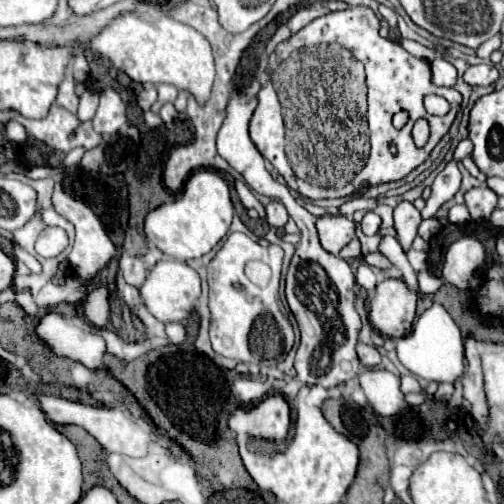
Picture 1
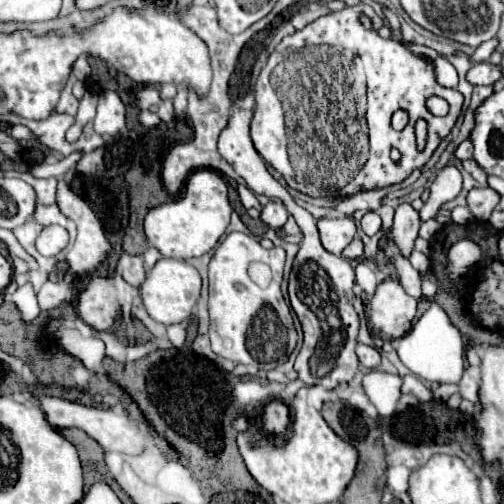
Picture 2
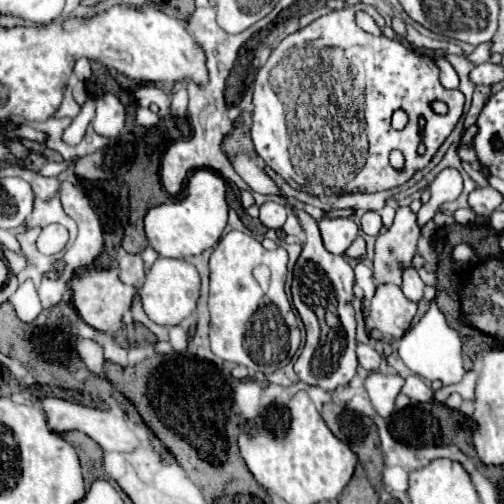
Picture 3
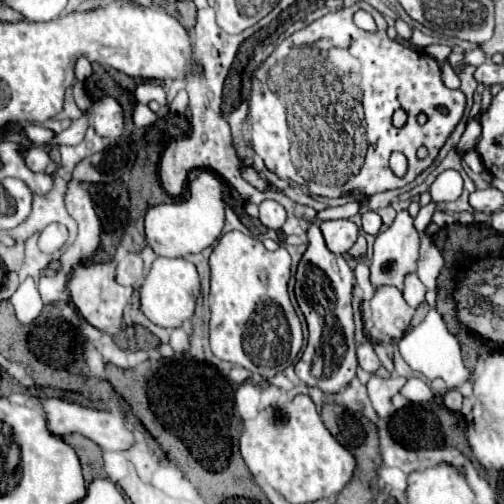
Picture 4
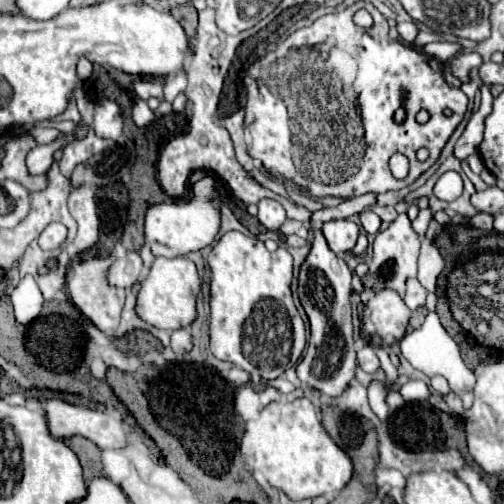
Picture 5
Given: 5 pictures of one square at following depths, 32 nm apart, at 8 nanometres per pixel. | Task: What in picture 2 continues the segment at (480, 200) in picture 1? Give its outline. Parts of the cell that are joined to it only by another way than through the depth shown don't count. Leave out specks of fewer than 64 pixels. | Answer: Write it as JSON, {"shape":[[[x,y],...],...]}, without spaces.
{"shape":[[[490,186],[474,188],[468,192],[468,208],[480,220],[488,220],[492,210],[498,206],[498,202],[500,202],[500,194]]]}

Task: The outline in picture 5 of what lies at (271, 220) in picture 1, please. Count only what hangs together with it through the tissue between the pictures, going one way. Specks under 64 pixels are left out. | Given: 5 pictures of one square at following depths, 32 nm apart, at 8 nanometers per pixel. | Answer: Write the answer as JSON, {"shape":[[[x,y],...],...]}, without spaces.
{"shape":[[[260,200],[258,202],[258,220],[268,230],[280,230],[280,226],[286,220],[286,212],[276,200]]]}

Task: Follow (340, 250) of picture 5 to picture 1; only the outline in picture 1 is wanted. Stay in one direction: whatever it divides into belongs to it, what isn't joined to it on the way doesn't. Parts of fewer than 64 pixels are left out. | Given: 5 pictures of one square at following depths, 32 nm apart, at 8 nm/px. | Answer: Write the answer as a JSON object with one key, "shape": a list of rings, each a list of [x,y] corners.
{"shape":[[[322,216],[318,218],[316,228],[320,234],[320,244],[332,254],[338,254],[356,232],[356,224],[346,216]]]}

